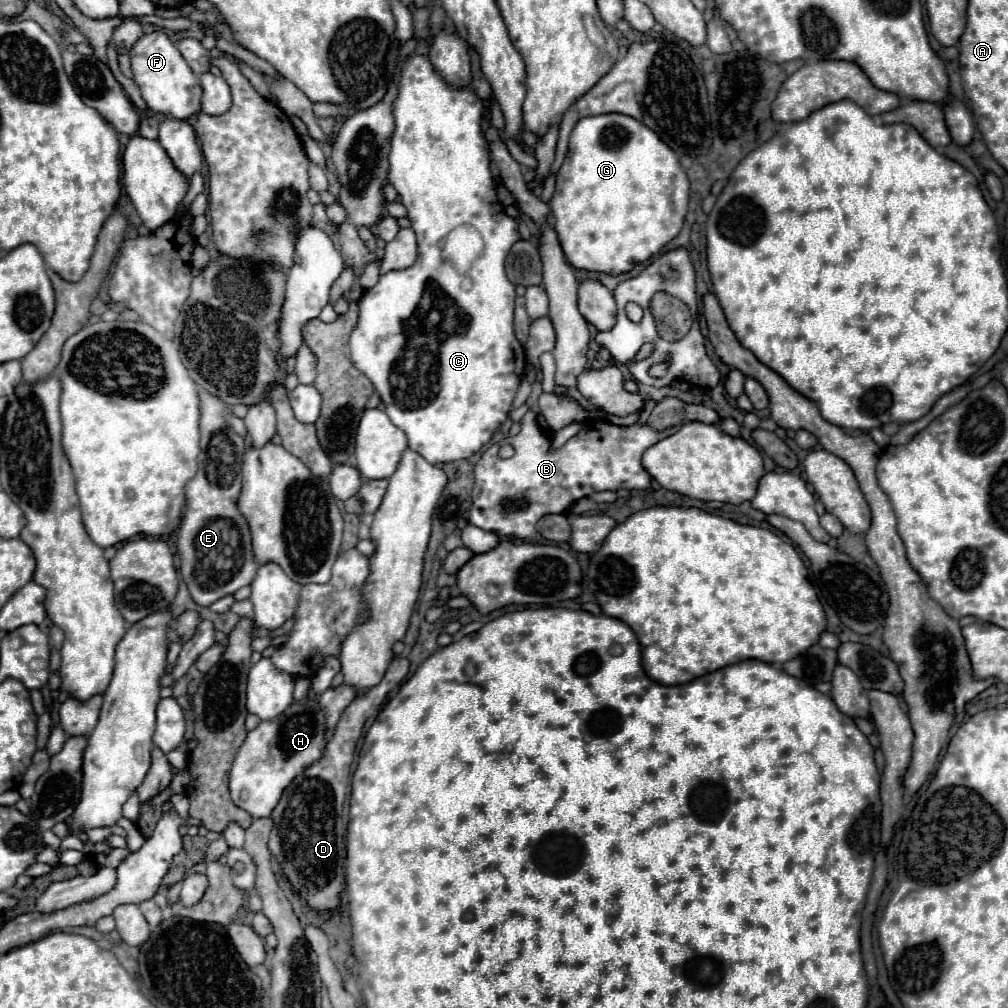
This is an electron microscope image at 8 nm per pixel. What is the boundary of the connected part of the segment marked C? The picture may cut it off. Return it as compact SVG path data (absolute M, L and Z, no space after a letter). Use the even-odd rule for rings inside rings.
M412 55L412 57L408 57L408 61L404 63L404 69L402 69L402 79L400 79L400 85L398 85L398 99L394 103L394 115L396 115L396 131L392 135L392 151L388 155L388 159L390 159L388 181L394 185L394 189L402 197L402 205L408 209L408 219L412 221L412 229L418 237L420 255L418 255L418 261L412 267L402 269L402 271L390 271L388 275L380 275L380 281L372 289L364 291L364 295L360 297L360 303L358 303L360 305L360 319L358 319L358 325L354 327L354 331L350 335L350 355L352 355L354 367L358 371L362 371L372 381L376 391L380 393L382 403L386 405L386 415L390 417L390 421L406 433L408 447L412 451L420 453L432 465L452 463L452 461L458 461L458 459L468 459L474 453L478 453L492 439L492 435L500 429L500 425L508 419L512 399L516 395L516 389L522 381L522 373L526 369L524 347L514 337L514 325L512 325L516 293L514 293L514 285L508 281L506 271L504 271L506 255L512 249L512 245L520 239L520 235L518 235L516 221L504 213L504 207L500 205L500 201L496 197L494 179L492 179L492 173L490 173L490 159L488 159L486 139L484 139L484 133L480 129L482 99L478 99L478 95L472 89L468 89L468 87L466 89L448 87L440 79L440 75L434 73L434 67L432 67L432 63L426 55ZM460 225L472 225L484 239L484 251L472 263L472 269L468 273L458 273L454 263L448 257L444 257L444 253L442 253L444 247L446 247L444 237L448 237L448 233L458 229Z

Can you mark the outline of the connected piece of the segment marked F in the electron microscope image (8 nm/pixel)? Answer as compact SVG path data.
M162 31L142 35L138 43L130 49L130 59L134 81L140 87L142 99L146 101L152 113L168 115L174 119L188 119L200 111L200 79L192 73L192 69L188 67L176 45L168 39L168 35L164 35Z

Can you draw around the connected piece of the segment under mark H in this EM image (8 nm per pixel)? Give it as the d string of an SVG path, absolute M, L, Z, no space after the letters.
M308 695L300 703L294 701L292 707L280 715L280 719L272 723L260 723L246 735L246 741L238 749L230 771L232 803L248 811L254 819L270 817L284 787L288 787L288 783L300 775L300 771L320 759L324 747L324 713L318 707L318 697Z

